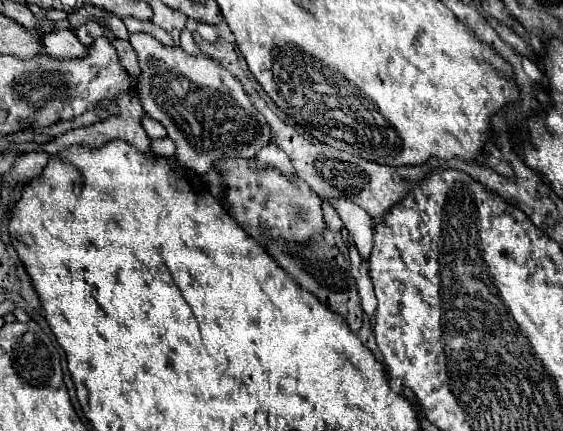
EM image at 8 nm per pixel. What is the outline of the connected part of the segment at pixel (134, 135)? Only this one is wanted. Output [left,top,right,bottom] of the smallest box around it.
[42,93,152,155]

